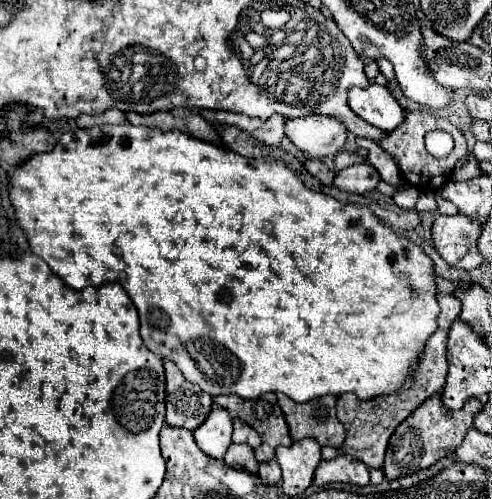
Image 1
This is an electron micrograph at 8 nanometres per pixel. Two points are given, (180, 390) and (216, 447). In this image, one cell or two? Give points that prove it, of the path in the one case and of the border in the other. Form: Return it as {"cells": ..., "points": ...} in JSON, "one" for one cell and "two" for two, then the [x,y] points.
{"cells":"two","points":[[194,432],[199,427],[203,426],[203,423],[205,423],[205,419],[207,419],[208,416],[210,416],[212,410],[214,410],[215,407]]}

